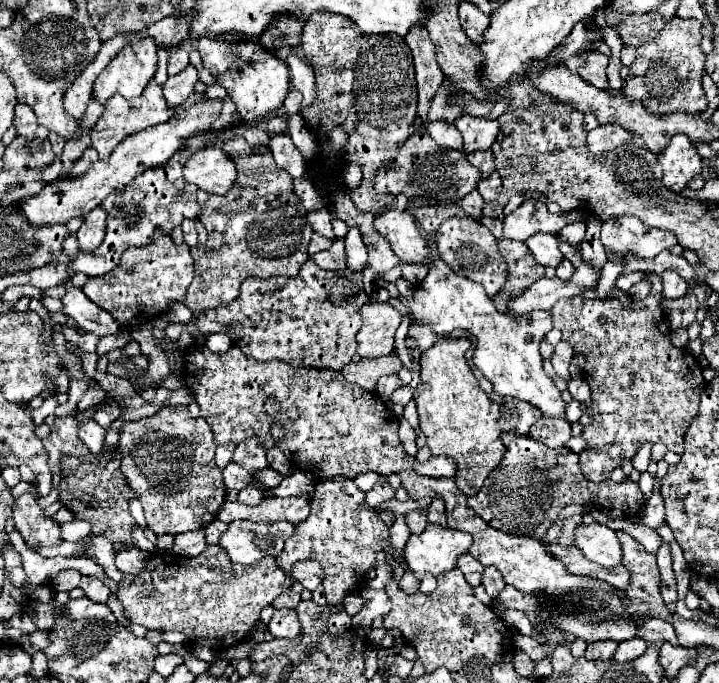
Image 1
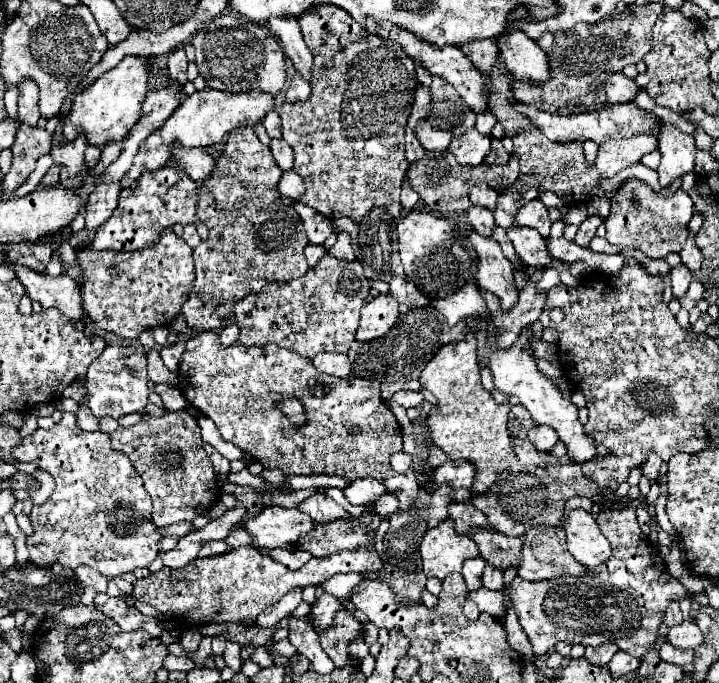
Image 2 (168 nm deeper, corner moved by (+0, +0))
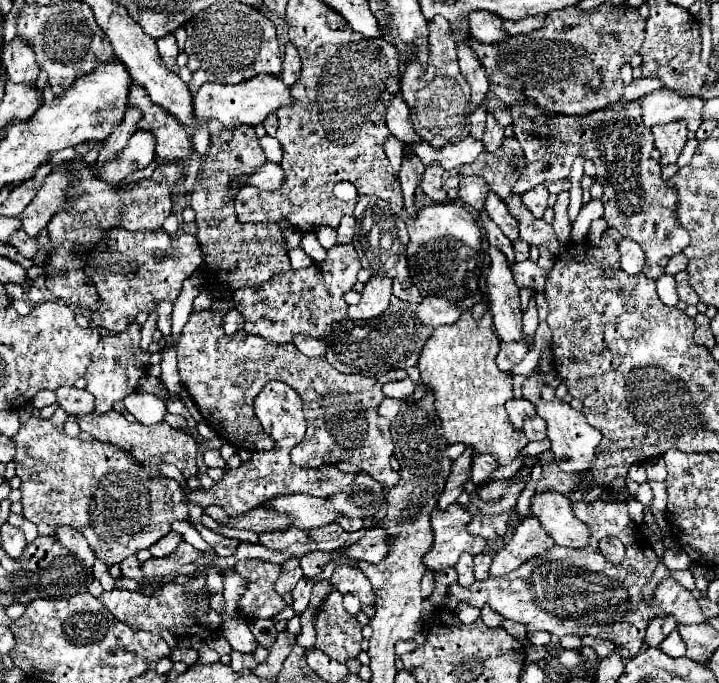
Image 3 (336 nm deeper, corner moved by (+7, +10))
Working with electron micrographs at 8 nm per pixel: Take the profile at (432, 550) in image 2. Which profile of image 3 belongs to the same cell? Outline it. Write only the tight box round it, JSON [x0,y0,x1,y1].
[425,504,487,570]

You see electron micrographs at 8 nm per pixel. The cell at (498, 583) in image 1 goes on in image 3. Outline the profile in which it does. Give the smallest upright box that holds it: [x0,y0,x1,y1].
[475,554,491,580]

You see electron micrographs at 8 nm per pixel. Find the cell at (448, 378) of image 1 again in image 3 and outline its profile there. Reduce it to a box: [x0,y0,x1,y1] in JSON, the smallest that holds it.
[419,296,529,466]

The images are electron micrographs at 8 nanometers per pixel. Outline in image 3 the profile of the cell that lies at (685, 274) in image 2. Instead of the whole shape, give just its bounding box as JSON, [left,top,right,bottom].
[665,254,687,276]

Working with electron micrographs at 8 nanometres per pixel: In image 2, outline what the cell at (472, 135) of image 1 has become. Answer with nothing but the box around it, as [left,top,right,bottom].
[448,128,490,166]

